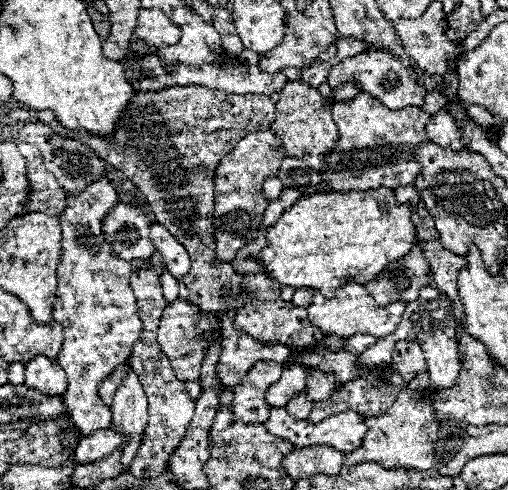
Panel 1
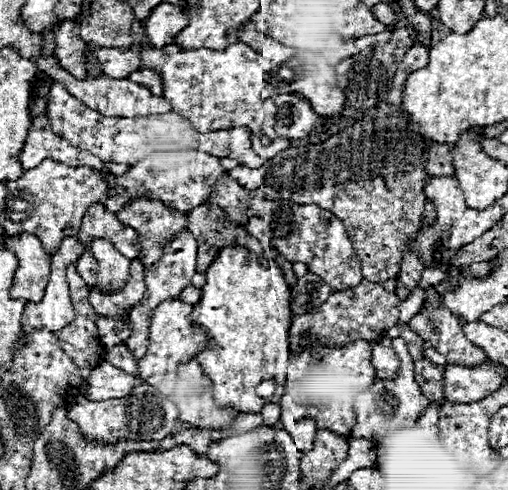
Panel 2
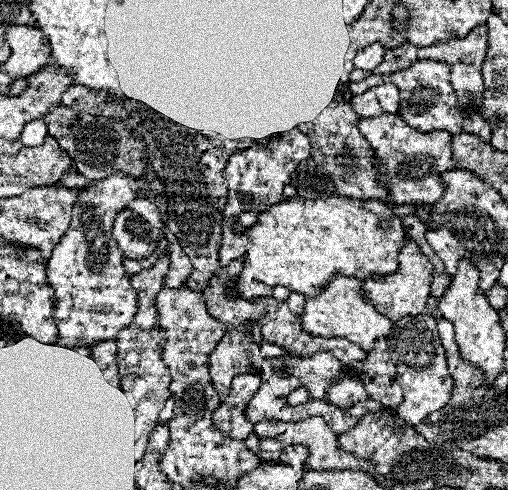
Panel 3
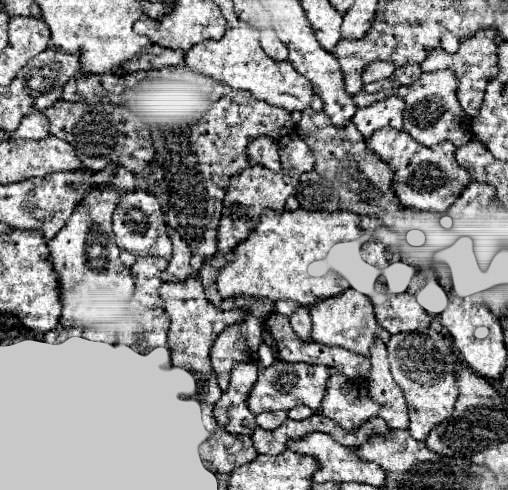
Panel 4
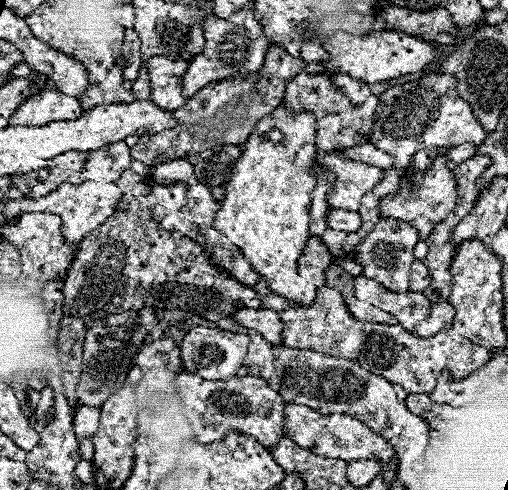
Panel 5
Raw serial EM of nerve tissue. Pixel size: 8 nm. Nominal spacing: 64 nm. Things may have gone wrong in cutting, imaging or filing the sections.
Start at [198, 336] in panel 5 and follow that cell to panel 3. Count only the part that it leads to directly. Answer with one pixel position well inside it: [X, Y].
[138, 230]

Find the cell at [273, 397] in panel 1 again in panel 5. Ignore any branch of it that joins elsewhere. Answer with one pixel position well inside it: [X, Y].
[386, 256]

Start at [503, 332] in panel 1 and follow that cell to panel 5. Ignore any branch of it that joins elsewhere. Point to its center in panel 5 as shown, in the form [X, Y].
[382, 55]

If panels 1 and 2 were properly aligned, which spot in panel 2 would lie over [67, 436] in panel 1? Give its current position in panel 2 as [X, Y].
[107, 32]

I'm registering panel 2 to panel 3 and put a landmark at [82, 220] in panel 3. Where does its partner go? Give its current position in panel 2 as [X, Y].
[291, 61]

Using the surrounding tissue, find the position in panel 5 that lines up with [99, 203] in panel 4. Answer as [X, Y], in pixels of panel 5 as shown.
[177, 384]

